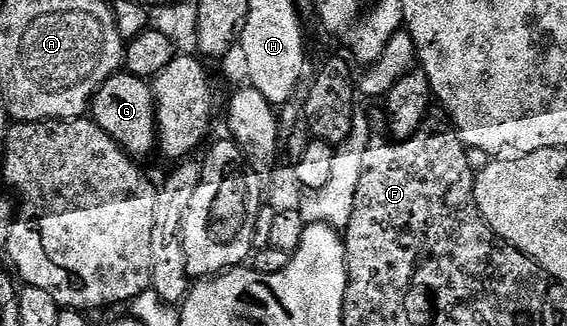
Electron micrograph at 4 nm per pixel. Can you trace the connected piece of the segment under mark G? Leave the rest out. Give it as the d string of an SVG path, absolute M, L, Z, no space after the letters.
M130 72L114 73L91 100L90 116L115 142L136 158L143 157L157 145L157 114L155 94L144 78Z

